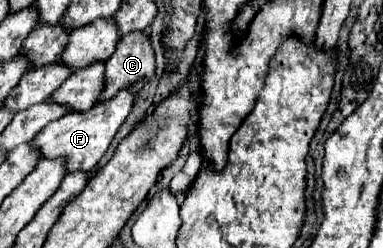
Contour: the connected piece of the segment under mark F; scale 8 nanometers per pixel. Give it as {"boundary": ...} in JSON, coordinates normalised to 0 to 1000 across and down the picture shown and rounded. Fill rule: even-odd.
{"boundary":[[[339,363],[308,371],[292,403],[251,419],[240,444],[225,460],[172,460],[146,492],[131,492],[115,524],[104,524],[73,581],[89,597],[104,637],[167,637],[172,653],[172,694],[235,694],[256,661],[256,645],[272,629],[282,605],[298,540],[329,484],[339,435],[350,419],[350,379]]]}

